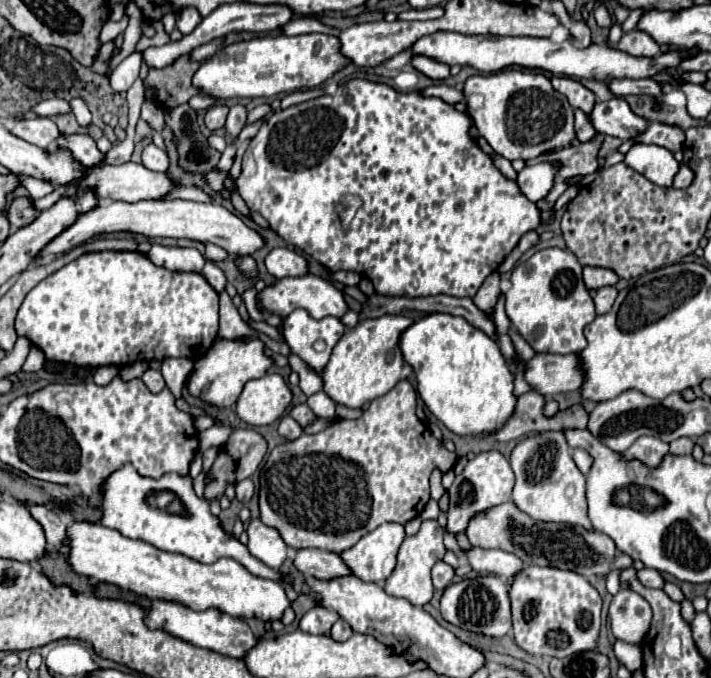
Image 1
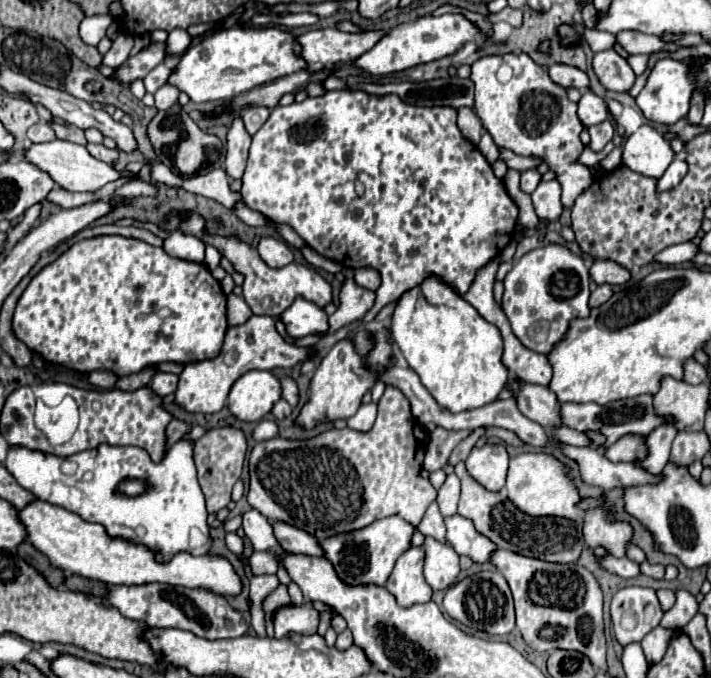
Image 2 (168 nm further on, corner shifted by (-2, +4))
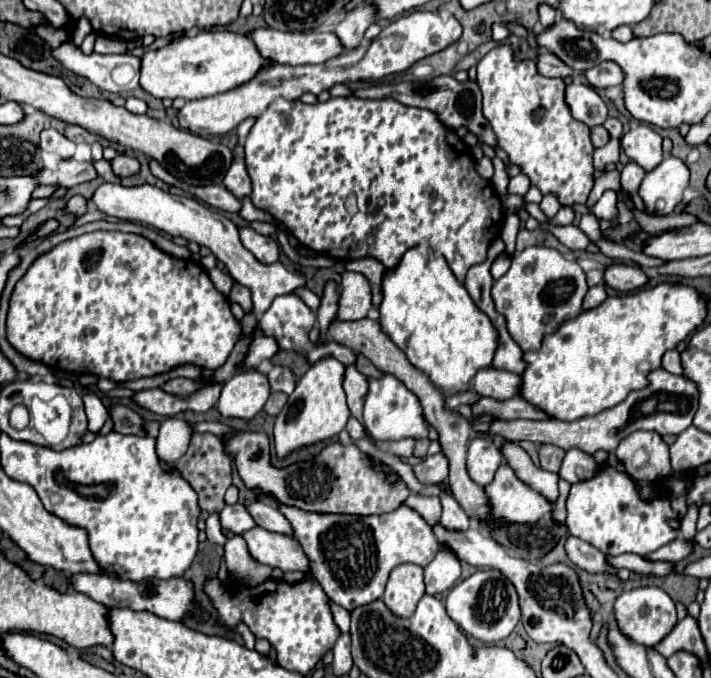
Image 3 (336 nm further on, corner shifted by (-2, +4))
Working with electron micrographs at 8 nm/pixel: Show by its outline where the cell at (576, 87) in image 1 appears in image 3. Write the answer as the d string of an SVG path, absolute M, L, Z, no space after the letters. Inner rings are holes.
M538 53L538 59L536 59L536 67L538 67L538 73L544 75L544 77L568 77L572 75L574 71L564 63L560 61L554 53Z

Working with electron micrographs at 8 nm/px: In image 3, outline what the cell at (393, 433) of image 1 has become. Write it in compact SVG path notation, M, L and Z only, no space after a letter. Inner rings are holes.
M236 431L230 437L222 437L224 451L234 459L234 465L246 483L246 487L260 487L264 495L274 495L280 503L296 505L304 511L318 513L350 513L350 515L382 515L394 511L408 495L406 483L388 485L384 475L376 473L368 465L368 457L356 445L332 443L322 449L322 453L300 465L286 469L274 469L268 455L266 433L256 431Z

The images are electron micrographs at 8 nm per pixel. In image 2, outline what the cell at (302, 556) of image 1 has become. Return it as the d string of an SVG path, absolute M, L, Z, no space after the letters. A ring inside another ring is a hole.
M272 523L274 535L278 543L292 555L310 555L310 557L324 557L322 547L318 547L318 539L314 539L310 533L286 525L286 523Z

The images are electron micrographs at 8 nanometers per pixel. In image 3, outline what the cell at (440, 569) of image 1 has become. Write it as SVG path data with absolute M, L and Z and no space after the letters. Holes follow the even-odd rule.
M440 549L434 561L428 567L424 567L424 583L428 595L438 595L442 591L452 589L458 579L460 579L460 561L448 549Z

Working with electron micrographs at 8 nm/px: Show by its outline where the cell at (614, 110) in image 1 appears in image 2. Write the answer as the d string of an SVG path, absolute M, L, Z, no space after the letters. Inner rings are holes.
M586 89L582 93L582 99L578 101L578 117L586 127L598 125L608 119L608 109L604 105L604 99Z

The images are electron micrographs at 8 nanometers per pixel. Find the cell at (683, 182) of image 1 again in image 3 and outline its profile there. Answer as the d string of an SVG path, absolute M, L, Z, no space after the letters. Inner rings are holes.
M666 157L658 167L644 175L638 195L642 197L646 211L656 215L670 215L682 201L682 193L688 187L688 167L678 157Z

